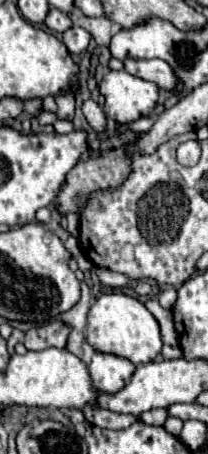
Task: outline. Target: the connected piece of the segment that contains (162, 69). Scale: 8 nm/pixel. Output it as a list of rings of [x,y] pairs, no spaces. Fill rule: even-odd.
[[[127,58],[125,60],[125,70],[129,74],[133,74],[133,76],[139,76],[143,80],[155,82],[163,90],[175,92],[175,90],[183,88],[181,82],[177,82],[177,78],[173,78],[173,70],[169,70],[169,64],[161,62],[159,58],[155,58],[155,60],[133,60],[133,58]]]

